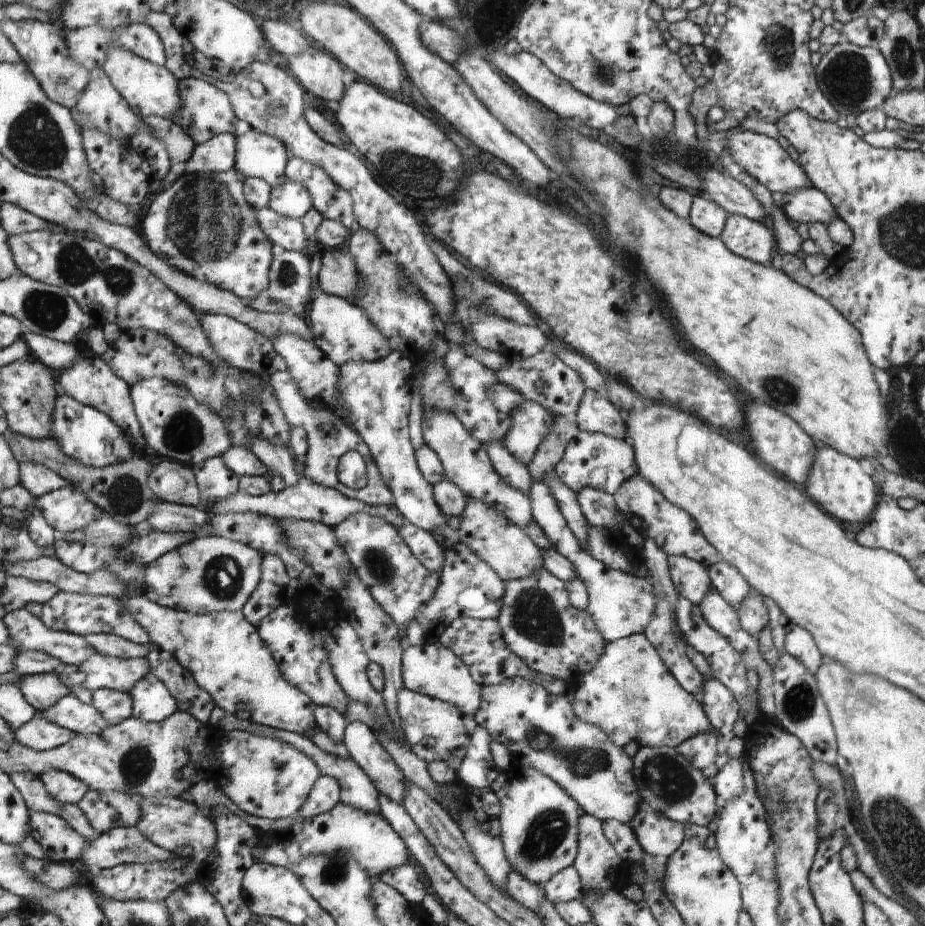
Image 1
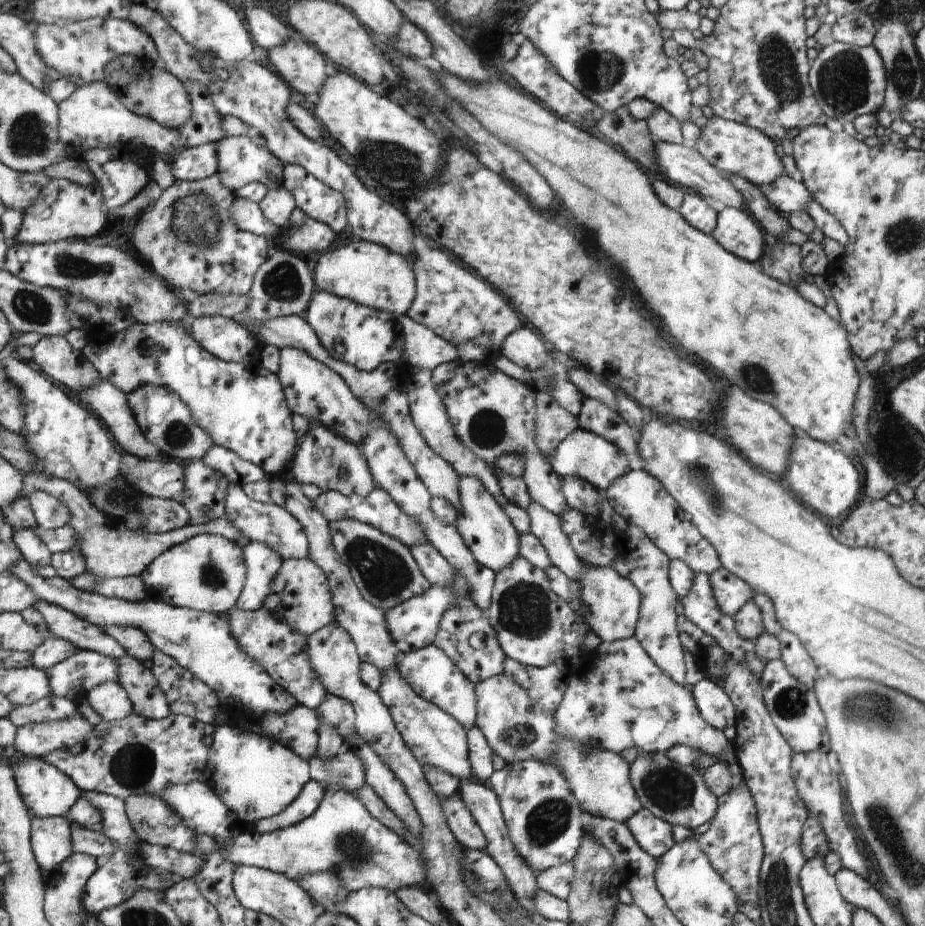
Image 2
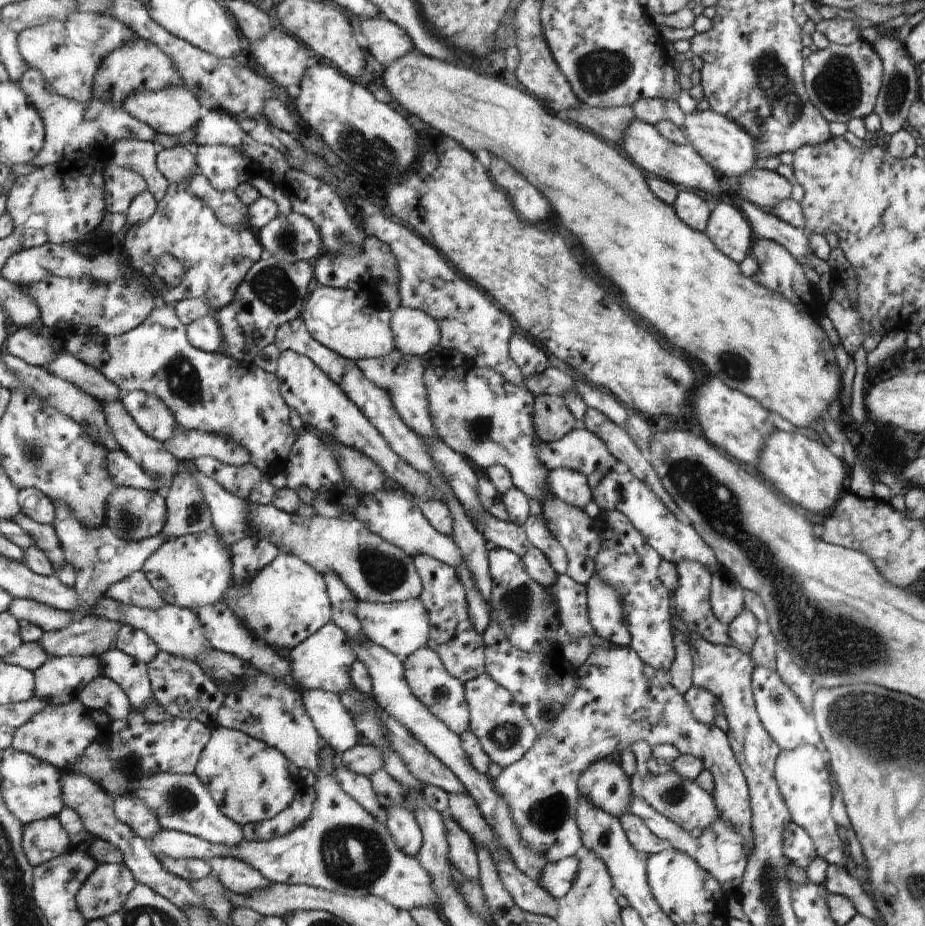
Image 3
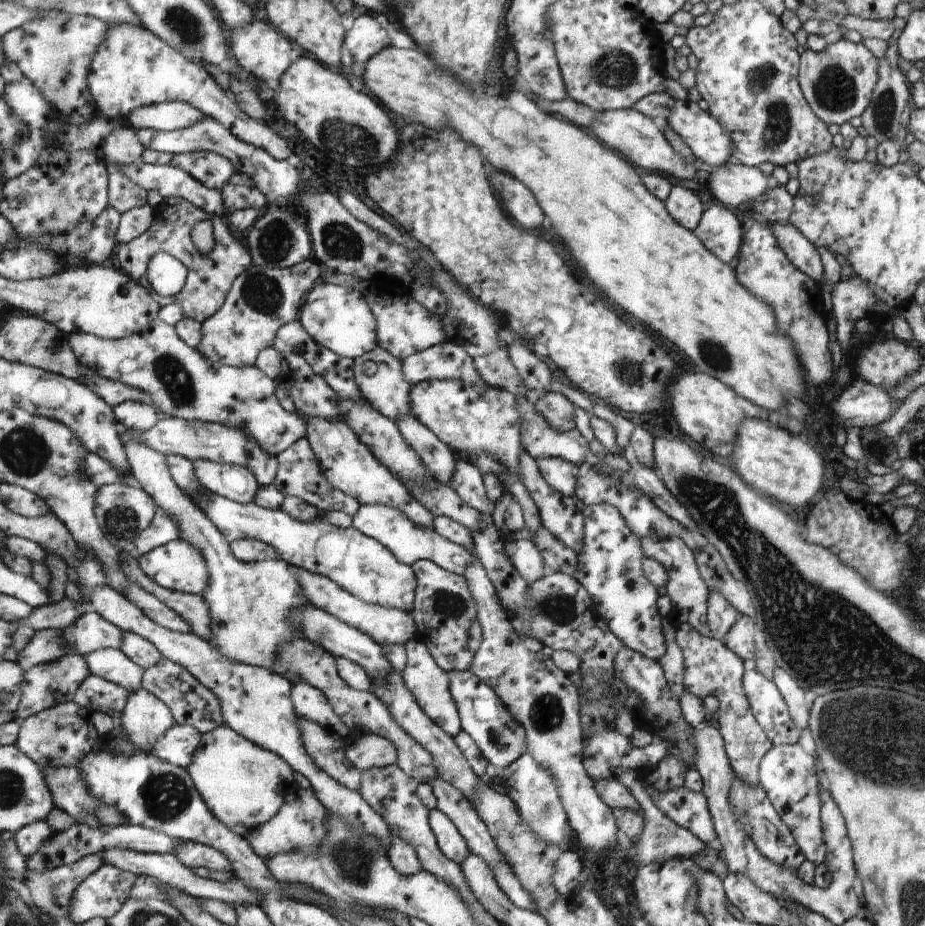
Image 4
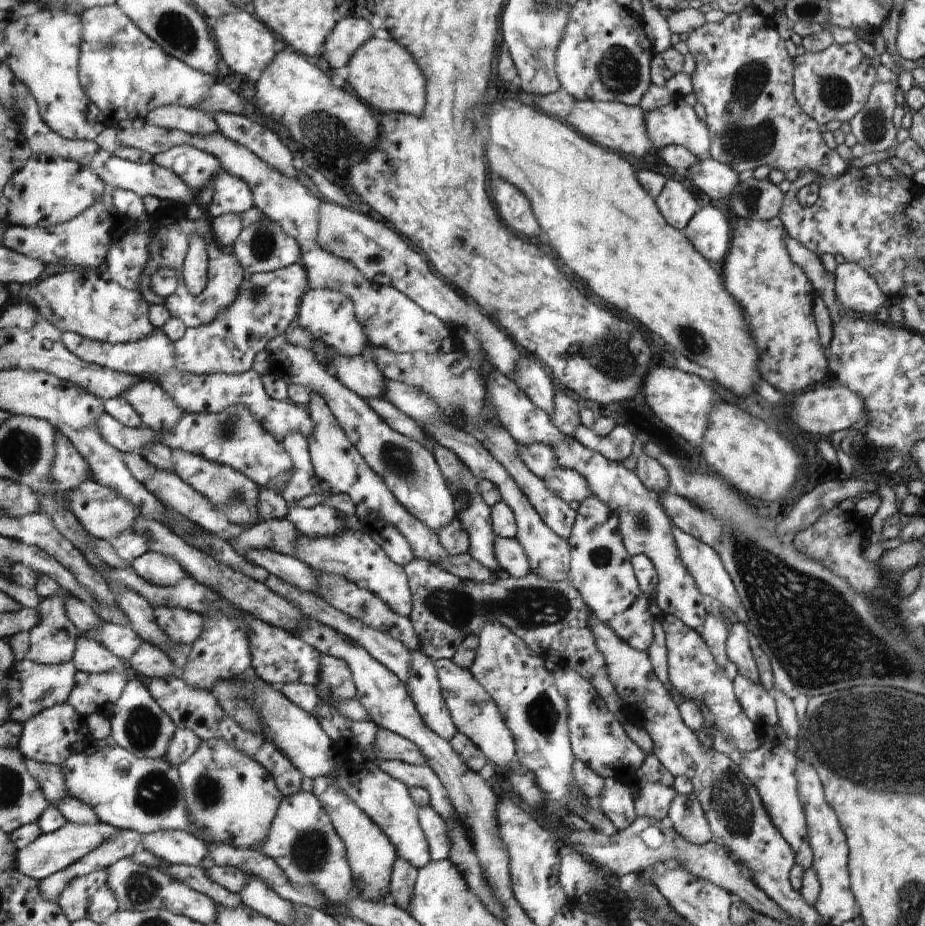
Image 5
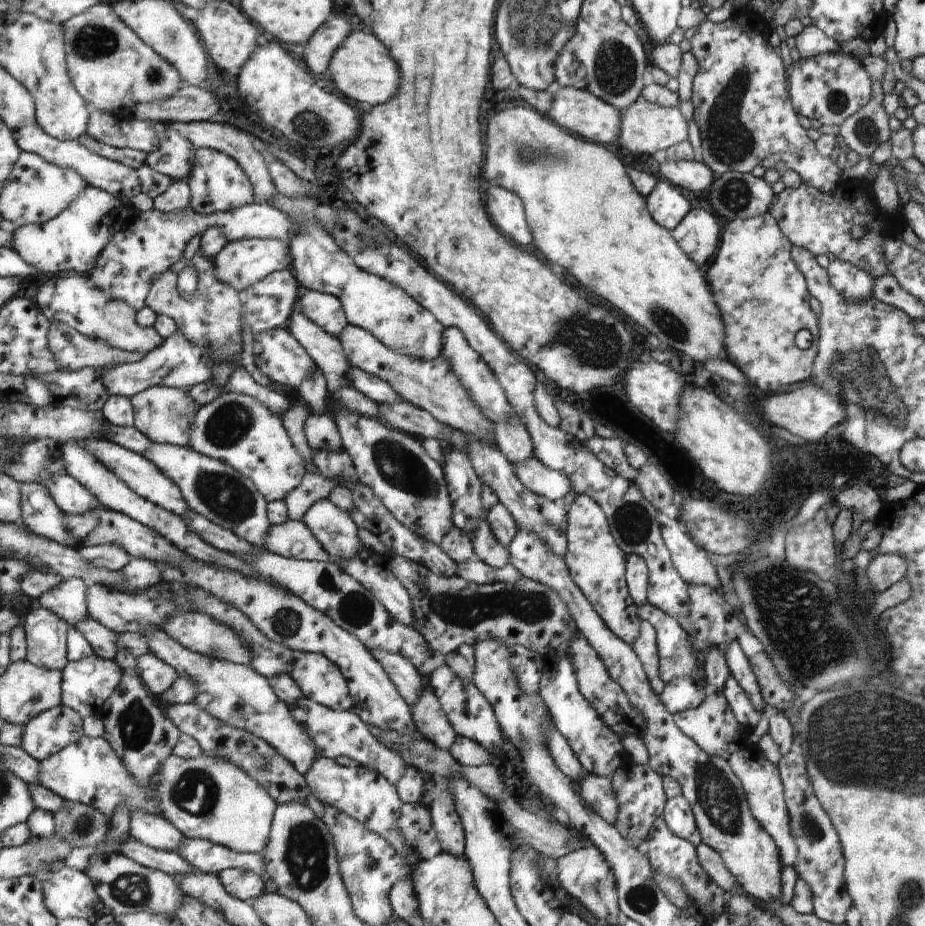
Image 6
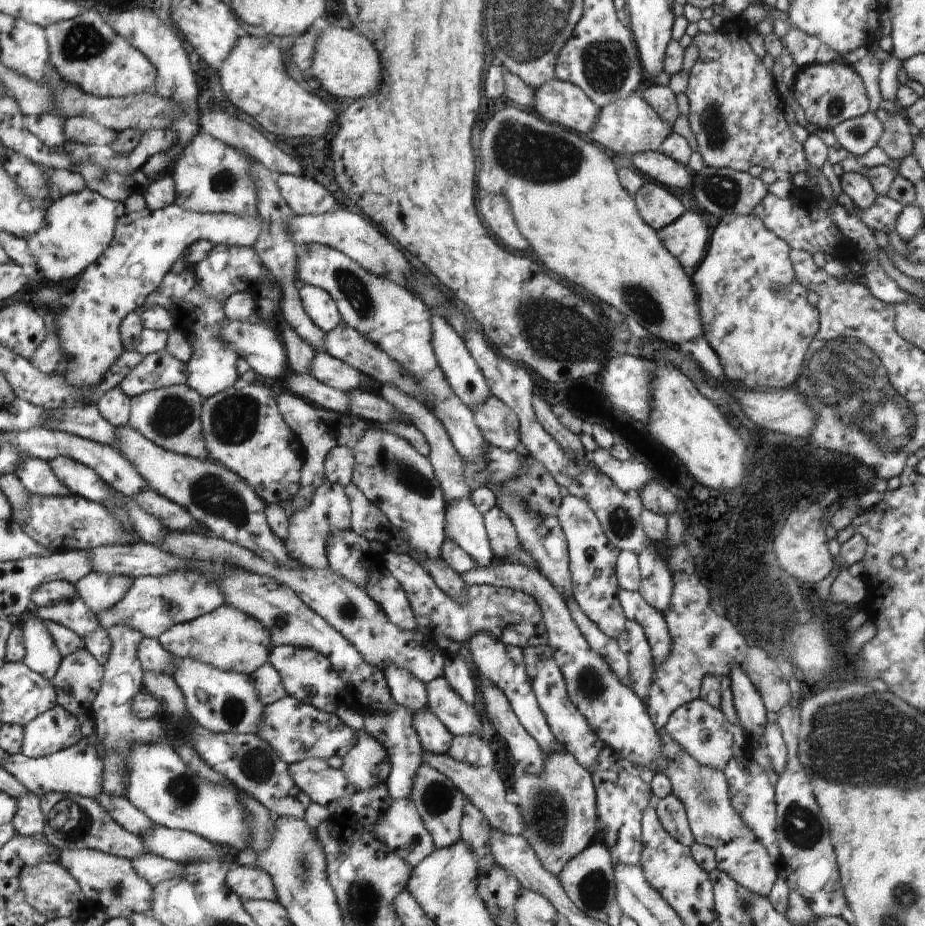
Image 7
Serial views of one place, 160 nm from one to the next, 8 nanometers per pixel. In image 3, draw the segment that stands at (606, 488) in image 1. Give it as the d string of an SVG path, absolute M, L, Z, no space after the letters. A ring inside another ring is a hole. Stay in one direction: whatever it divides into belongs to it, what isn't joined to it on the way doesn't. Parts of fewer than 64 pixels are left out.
M586 428L571 430L568 434L555 441L542 442L536 451L540 462L548 470L567 468L582 473L585 477L592 474L594 470L601 470L605 475L608 471L614 470L614 466L618 461L610 454L607 446Z

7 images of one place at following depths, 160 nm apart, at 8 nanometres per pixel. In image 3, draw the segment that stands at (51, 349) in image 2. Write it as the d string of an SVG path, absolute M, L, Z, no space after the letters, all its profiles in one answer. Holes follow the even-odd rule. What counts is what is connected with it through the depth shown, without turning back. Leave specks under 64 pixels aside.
M62 349L60 356L56 357L46 370L67 380L77 386L81 392L92 395L103 404L121 399L123 396L122 390L116 386L116 383L110 382L99 370Z

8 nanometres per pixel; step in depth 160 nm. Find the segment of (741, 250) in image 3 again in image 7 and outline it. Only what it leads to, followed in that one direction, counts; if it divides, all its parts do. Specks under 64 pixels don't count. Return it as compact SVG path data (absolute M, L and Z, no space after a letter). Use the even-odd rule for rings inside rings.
M685 210L675 222L657 230L657 233L666 250L675 255L689 273L697 268L706 254L708 228L698 214Z

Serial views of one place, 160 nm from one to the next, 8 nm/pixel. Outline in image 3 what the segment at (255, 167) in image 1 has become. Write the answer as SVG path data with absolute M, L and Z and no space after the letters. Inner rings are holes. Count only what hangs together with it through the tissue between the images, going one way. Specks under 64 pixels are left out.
M202 145L194 151L198 160L197 173L202 173L217 191L234 191L240 184L246 183L250 178L248 175L248 164L252 158L238 152L234 147L226 145Z

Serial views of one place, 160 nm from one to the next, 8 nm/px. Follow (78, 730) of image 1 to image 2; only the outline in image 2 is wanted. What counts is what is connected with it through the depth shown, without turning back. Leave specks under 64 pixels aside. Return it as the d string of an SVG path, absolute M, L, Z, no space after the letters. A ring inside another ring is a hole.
M52 694L29 705L15 706L8 719L20 728L28 723L62 720L78 713L76 703Z

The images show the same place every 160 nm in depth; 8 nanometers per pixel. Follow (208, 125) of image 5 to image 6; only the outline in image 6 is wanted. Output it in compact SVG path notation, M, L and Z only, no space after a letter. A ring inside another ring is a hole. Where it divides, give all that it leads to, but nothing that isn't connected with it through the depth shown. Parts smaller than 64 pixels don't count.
M209 121L172 122L169 124L174 124L177 132L190 140L195 147L210 148L230 155L246 172L247 178L251 180L254 188L255 203L267 203L276 194L277 189L272 182L272 178L270 178L270 172L268 172L261 150L255 147L255 143L252 142L252 136L248 132L230 126L227 123L212 123Z

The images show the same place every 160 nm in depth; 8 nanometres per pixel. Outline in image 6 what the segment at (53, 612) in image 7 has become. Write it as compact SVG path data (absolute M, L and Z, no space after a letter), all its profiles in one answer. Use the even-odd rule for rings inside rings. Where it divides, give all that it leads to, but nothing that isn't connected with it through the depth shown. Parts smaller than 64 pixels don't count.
M78 578L65 579L58 586L44 592L38 600L40 606L52 610L58 618L62 618L70 627L89 615L86 606L87 588L83 580Z

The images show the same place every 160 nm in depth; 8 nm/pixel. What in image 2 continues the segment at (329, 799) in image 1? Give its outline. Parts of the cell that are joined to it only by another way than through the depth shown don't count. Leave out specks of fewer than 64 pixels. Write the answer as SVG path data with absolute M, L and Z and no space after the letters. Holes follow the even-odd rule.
M312 780L307 783L308 786L303 786L304 794L300 794L300 798L296 797L296 802L291 802L292 810L284 809L284 814L278 813L276 818L268 817L262 821L255 821L254 830L260 834L271 833L275 830L287 829L310 817L326 796L326 786Z

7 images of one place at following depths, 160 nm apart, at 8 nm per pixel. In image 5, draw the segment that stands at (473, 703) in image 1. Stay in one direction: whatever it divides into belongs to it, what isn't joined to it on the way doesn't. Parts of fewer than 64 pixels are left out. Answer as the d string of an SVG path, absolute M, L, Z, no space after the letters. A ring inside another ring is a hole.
M410 650L410 672L406 684L411 698L427 726L444 740L450 741L457 734L450 717L447 700L440 692L440 680L430 655L422 650Z

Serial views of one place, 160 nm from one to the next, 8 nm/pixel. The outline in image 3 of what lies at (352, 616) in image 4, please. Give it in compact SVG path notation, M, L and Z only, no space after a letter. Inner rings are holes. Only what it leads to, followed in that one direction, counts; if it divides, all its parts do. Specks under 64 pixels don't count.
M419 598L397 603L358 601L354 607L354 614L358 617L362 632L368 640L392 651L401 661L427 645L430 634L428 615Z

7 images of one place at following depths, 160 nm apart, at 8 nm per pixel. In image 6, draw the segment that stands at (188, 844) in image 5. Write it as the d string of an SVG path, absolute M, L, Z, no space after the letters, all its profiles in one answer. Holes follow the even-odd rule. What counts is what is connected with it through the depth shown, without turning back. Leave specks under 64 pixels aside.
M140 810L139 813L129 814L129 818L130 835L154 850L177 853L182 846L180 842L186 838L178 828L174 828L168 820L156 814L146 814Z

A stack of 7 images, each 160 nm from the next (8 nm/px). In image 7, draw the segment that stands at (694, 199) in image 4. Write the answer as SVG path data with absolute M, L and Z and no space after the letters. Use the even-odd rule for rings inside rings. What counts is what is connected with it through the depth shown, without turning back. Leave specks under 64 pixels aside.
M648 178L633 199L638 214L655 231L672 224L685 211L680 199Z

